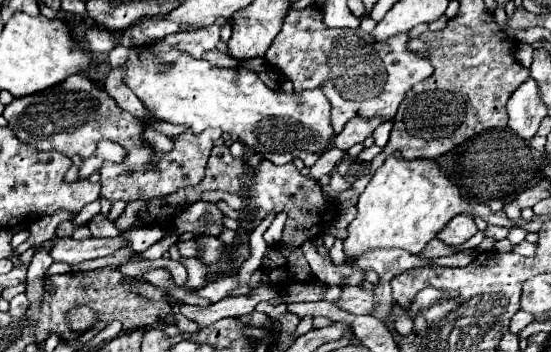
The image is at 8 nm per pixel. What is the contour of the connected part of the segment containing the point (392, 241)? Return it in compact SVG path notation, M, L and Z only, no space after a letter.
M398 153L388 157L382 167L376 169L364 193L358 199L358 215L348 227L348 239L344 241L346 255L360 255L366 247L402 247L408 253L420 253L428 241L432 241L438 231L456 215L470 209L470 205L462 199L460 189L450 181L450 177L442 171L442 167L428 159L418 161L402 161Z

